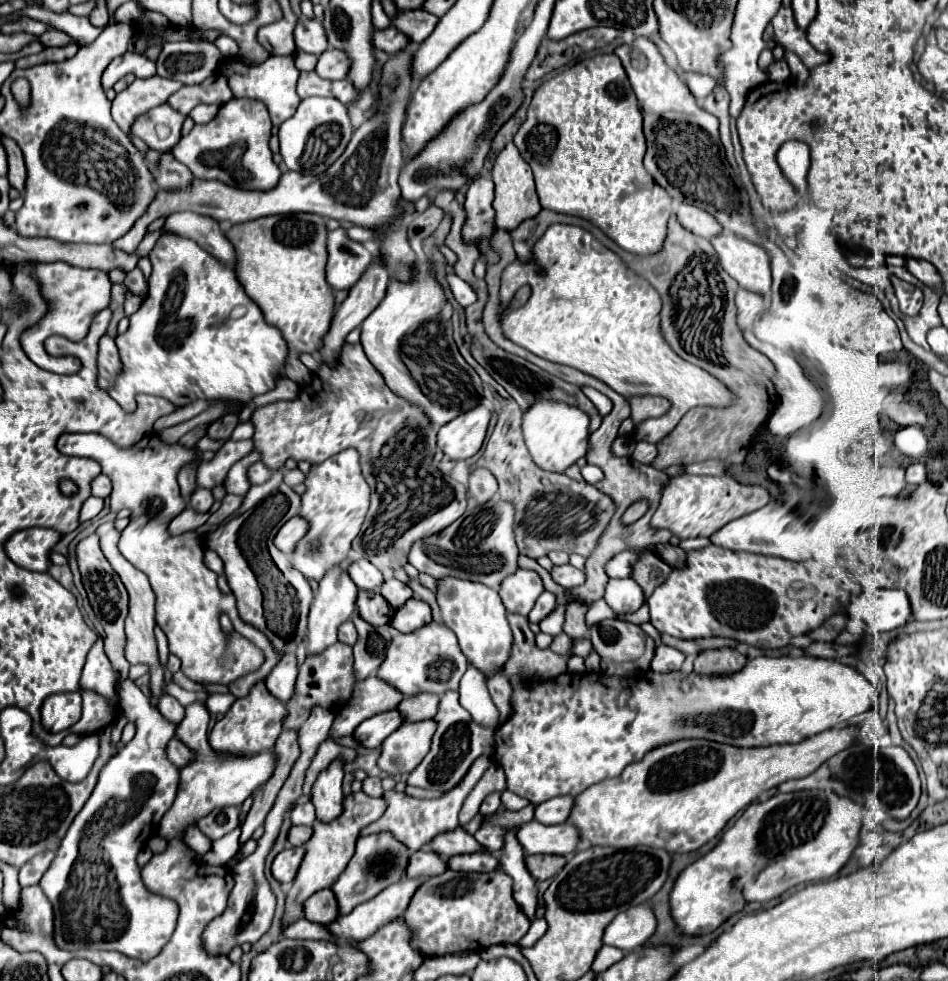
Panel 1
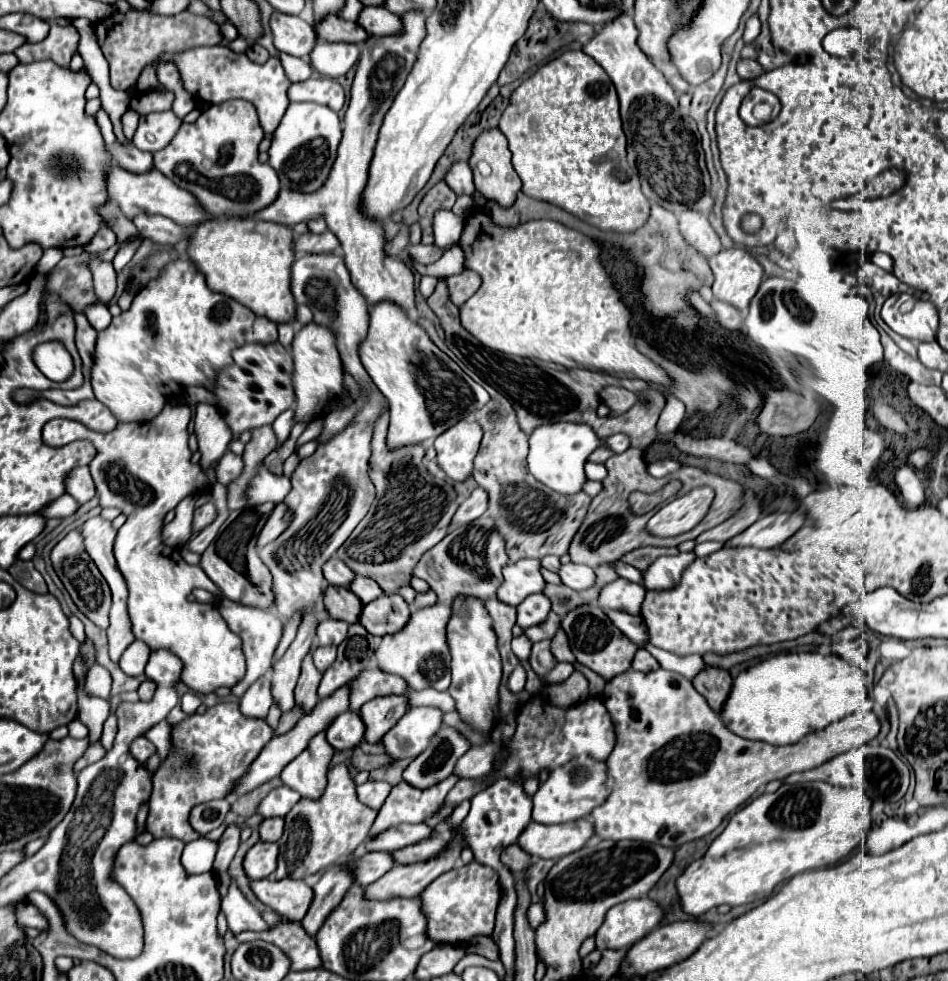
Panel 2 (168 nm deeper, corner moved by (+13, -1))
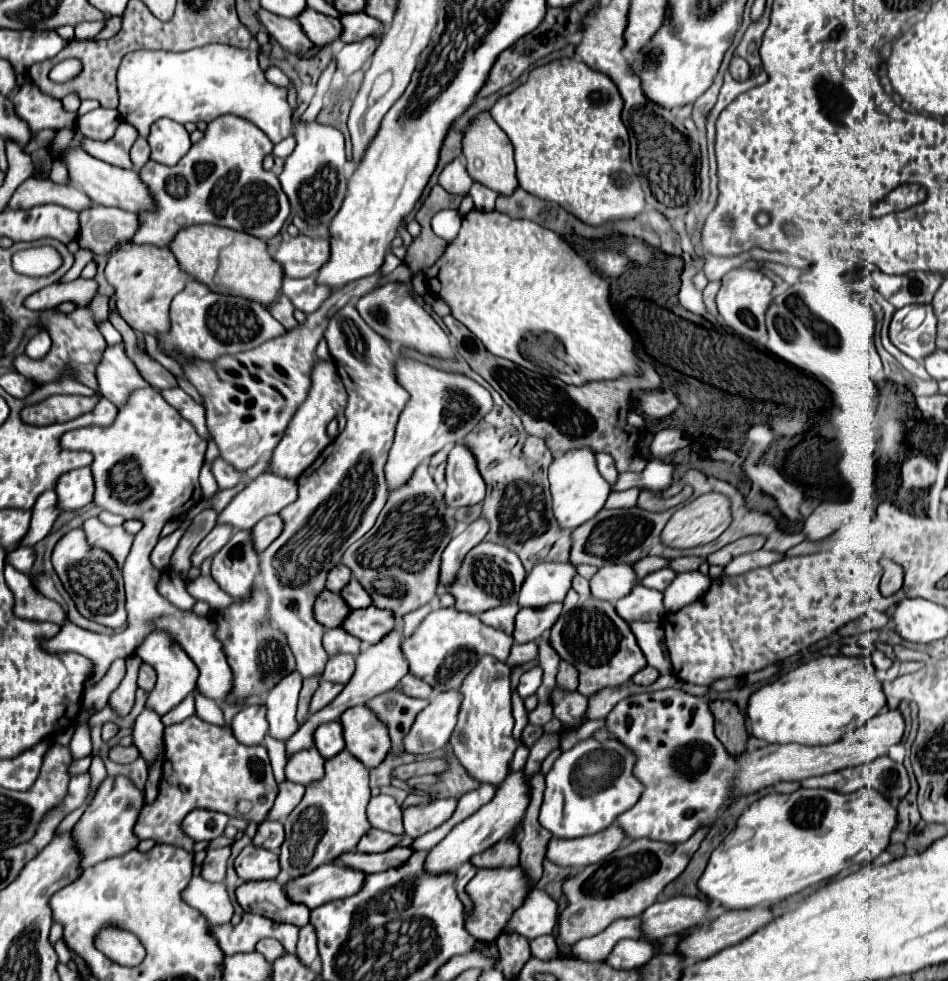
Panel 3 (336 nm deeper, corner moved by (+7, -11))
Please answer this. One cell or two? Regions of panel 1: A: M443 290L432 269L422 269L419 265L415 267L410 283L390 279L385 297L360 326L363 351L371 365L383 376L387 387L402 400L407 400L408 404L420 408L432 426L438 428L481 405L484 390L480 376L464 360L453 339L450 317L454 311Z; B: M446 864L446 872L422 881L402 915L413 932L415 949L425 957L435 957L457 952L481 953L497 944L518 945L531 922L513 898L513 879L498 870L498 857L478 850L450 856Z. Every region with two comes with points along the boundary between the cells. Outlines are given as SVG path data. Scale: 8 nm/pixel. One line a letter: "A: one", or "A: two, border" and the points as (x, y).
A: one
B: two, border (448, 869), (458, 871), (492, 871), (497, 869)

